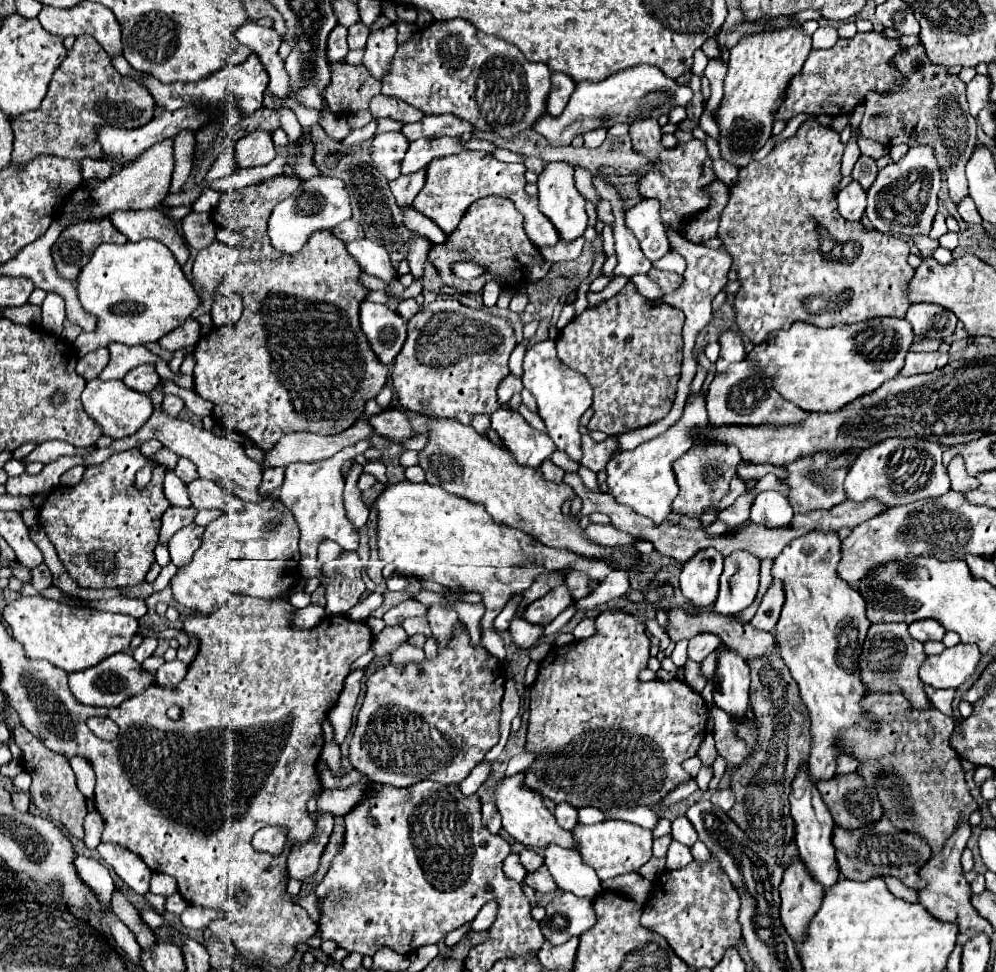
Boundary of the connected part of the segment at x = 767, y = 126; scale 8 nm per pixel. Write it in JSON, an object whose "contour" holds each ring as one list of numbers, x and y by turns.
{"contour":[[799,25,745,37,731,49,727,63,729,69,725,75,725,95,715,115,719,125,719,149,725,161,743,169,769,141,775,109,779,109,783,97,787,97,787,83,791,83,791,77,801,71,809,53,811,37,807,37]]}

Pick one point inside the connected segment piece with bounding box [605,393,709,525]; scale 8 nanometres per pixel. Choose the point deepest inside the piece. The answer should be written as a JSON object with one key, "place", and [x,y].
{"place":[643,479]}

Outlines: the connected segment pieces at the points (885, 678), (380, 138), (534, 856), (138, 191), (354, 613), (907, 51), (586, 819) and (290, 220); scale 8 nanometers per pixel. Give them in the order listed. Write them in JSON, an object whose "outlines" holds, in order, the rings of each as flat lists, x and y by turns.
{"outlines":[[[881,623,871,625,867,639,863,643,863,653,859,657,859,673,861,681,867,683,869,693,903,693,915,709,931,709,931,701,923,691,923,681,919,679,919,667,927,659,923,643,915,641,909,631,907,623]],[[383,133,377,135,371,143,373,161,381,169,381,173,391,181,401,175,401,161,409,149,409,139,399,133]],[[523,849,519,853,519,859,521,859,521,865,531,873,531,871,537,871,541,865,543,865,543,857,531,849]],[[173,137,165,139,151,149,147,149,139,159,131,161,127,167,121,167,117,173,113,173,107,181,103,181,95,191,93,191,93,201,97,203,95,207,95,217,107,217,109,213,117,209,153,209,163,201,163,197,169,191,171,185,171,175,173,175]],[[371,593,365,601,361,601,351,611,347,611,347,617,353,619,353,621,365,621,381,603,383,603,383,595,381,593]],[[923,45,903,47,891,65,895,65,895,71,901,73,905,81,895,85,891,93,867,93,867,111,861,121,861,133,885,147,899,143,909,147,931,145,935,149,939,169,947,175,949,197,959,203,967,195,965,165,977,145,977,125,975,117,969,113,965,83,957,75,949,75,949,69,943,69,943,65,931,65,923,53]],[[583,807,583,809,577,809,577,813,579,813,579,823,599,823,605,819,603,811,595,807]],[[313,177,303,181,303,185,293,195,273,209,269,217,269,237,277,251,295,253,313,231,335,229,335,225,347,219,351,219,351,205,345,183,335,177]]]}

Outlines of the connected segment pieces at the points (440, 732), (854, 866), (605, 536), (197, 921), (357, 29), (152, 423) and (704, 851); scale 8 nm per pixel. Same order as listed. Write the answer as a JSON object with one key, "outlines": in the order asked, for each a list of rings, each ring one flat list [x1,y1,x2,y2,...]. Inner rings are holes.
{"outlines":[[[465,625,455,629,447,649,441,649,433,661,421,661,407,667,387,665,375,671,367,679,365,701,357,715,357,725,349,747,351,765,365,773,371,781,393,787,409,787,425,779,443,785,461,783,499,741,505,679,505,669,497,657,491,657,491,653,483,647,471,647]],[[885,815,873,827,865,827,865,829,845,831,841,827,835,827,833,845,837,849,839,871,847,879,867,881,871,877,893,875,911,889,921,889,925,885,917,877,917,871,931,857,929,845,911,833,899,833,899,829,895,829]],[[590,523,584,530,584,535,601,545,609,547,621,547,632,545,638,538,632,535,617,531,612,525]],[[189,905,181,913,181,921,187,929,205,929,209,925,209,921,213,921,215,917,217,917,217,913,213,909,205,909,205,907,197,907,197,905]],[[357,21,355,25,351,25,349,27,349,49,361,49,361,47,365,47,365,43,367,43,367,37,369,37,369,27,365,25,365,23,361,23,361,21]],[[155,409,151,419,131,437,123,437,119,441,115,441,111,447,107,449,99,449,95,451,93,455,89,457,81,457,83,465,97,465,97,463,103,463,113,451,127,451,127,449,133,449,133,447,139,447,141,443,149,441,149,439,157,439,161,441,167,449,171,449,173,453,177,455,183,455,187,459,191,459,195,465,197,465,197,473,205,479,211,479,211,481,217,481,219,485,223,485,229,493,241,497,243,501,261,501,263,497,257,493,257,487,261,483,261,465,257,465,255,461,251,461,245,451,243,451,243,445,227,439,225,435,219,437,215,435,213,431,209,429,199,429,199,427,193,427,191,423,185,423,185,421,179,421,175,417,169,417,165,415,161,409]],[[697,841,697,843,691,847,691,853,693,853,693,859,699,861,699,863,711,859,711,851,709,851,701,841]]]}

